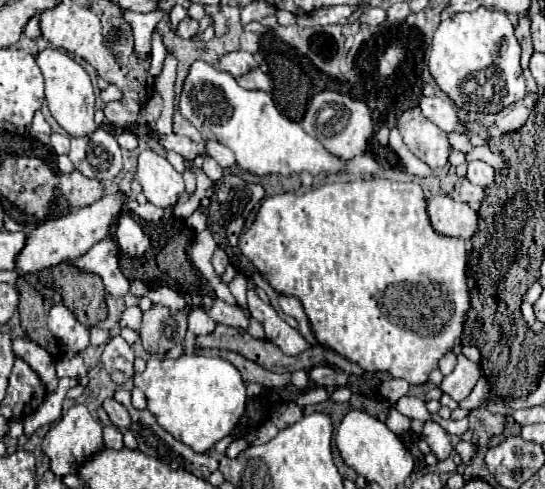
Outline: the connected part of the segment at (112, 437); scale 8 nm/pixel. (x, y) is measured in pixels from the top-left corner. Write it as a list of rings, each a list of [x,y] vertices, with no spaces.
[[[114,426],[104,428],[104,446],[106,448],[114,448],[114,450],[124,448],[124,444],[122,444],[122,432],[118,428],[114,428]]]

